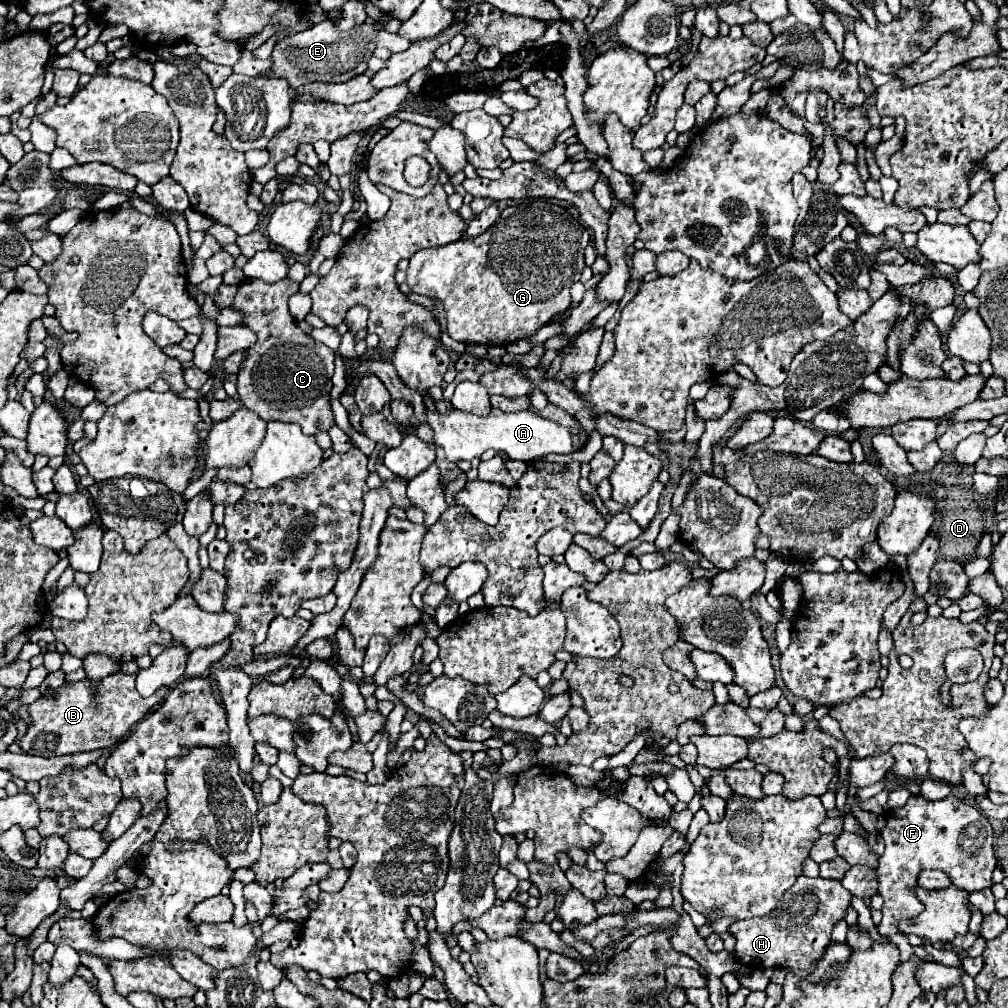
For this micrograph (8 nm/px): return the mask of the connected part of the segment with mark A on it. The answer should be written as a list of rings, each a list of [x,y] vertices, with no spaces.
[[[449,409],[445,415],[435,411],[427,411],[429,427],[433,429],[433,445],[445,449],[449,461],[471,461],[473,457],[481,457],[487,449],[497,449],[505,453],[509,459],[533,461],[543,459],[551,453],[573,453],[573,441],[569,429],[557,425],[555,421],[537,417],[533,411],[513,411],[503,413],[499,409],[491,409],[485,417],[473,417],[469,413],[461,413],[457,409]]]

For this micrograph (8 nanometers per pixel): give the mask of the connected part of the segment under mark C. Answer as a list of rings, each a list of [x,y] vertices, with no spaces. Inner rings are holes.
[[[289,277],[277,283],[245,279],[239,285],[231,307],[243,315],[243,325],[257,335],[257,341],[245,349],[245,361],[237,373],[237,393],[241,403],[265,421],[297,423],[307,435],[315,435],[335,425],[329,405],[335,351],[297,327],[287,307],[289,297],[297,291],[299,283]]]

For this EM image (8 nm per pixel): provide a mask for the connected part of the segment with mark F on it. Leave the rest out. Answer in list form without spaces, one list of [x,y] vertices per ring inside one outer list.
[[[911,795],[905,807],[893,809],[891,815],[887,817],[885,827],[879,833],[885,839],[885,853],[879,857],[879,867],[877,867],[877,879],[879,879],[879,895],[883,897],[883,919],[879,925],[879,931],[885,933],[891,927],[897,927],[897,921],[905,917],[915,917],[921,913],[923,905],[915,897],[917,889],[917,873],[921,869],[941,869],[951,877],[951,883],[957,889],[965,889],[967,893],[973,891],[983,891],[993,885],[993,869],[997,865],[997,859],[993,855],[993,829],[989,819],[975,807],[959,801],[957,797],[949,795],[947,799],[939,801],[927,801],[921,795]]]

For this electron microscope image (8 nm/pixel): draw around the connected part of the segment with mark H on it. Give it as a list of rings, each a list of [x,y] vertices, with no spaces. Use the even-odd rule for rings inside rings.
[[[801,875],[795,885],[785,891],[781,905],[763,917],[751,917],[737,921],[729,927],[735,935],[735,955],[743,965],[759,965],[765,969],[793,967],[807,969],[819,959],[829,945],[831,929],[845,917],[851,903],[851,893],[843,889],[841,881],[835,879],[809,879]]]

